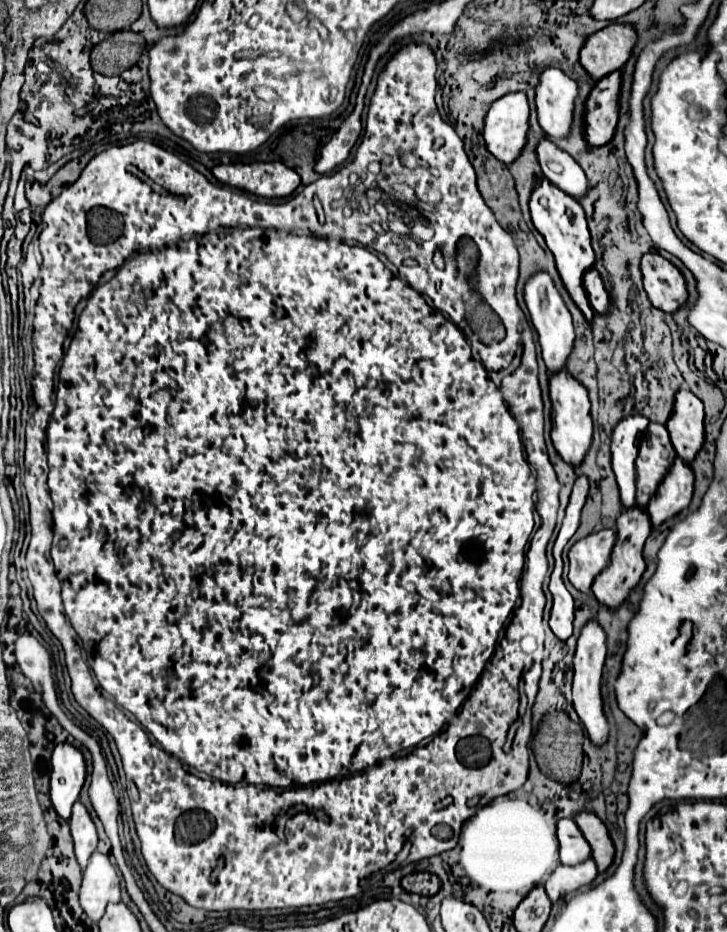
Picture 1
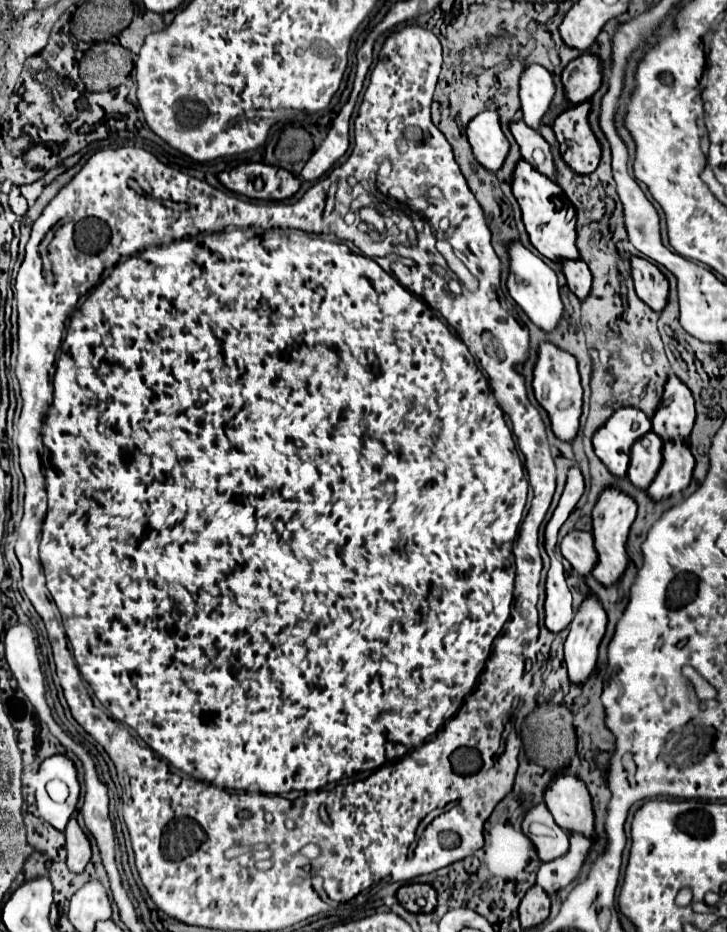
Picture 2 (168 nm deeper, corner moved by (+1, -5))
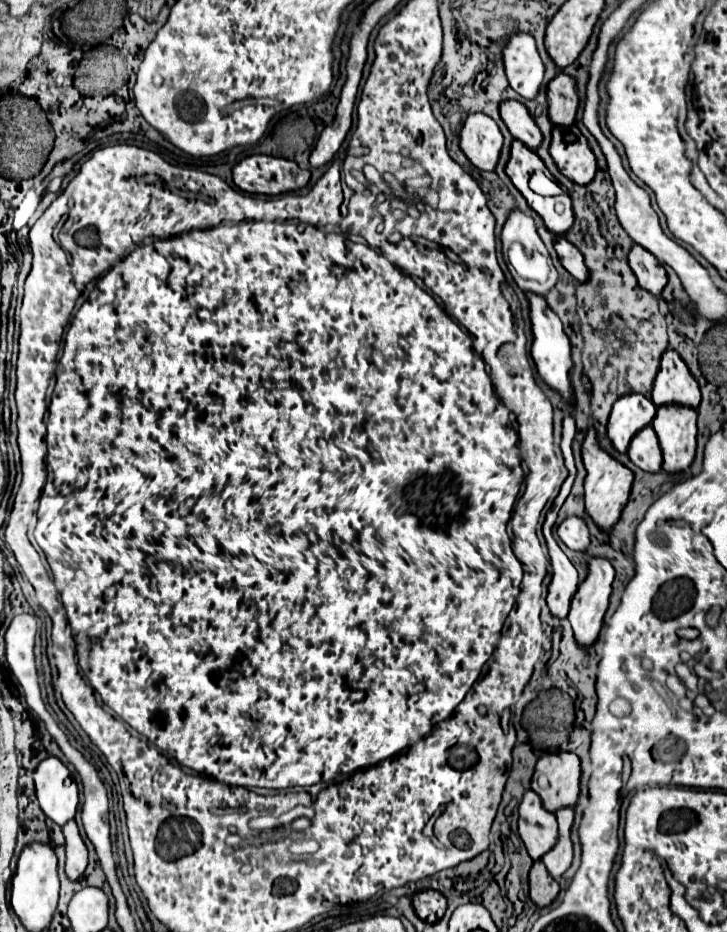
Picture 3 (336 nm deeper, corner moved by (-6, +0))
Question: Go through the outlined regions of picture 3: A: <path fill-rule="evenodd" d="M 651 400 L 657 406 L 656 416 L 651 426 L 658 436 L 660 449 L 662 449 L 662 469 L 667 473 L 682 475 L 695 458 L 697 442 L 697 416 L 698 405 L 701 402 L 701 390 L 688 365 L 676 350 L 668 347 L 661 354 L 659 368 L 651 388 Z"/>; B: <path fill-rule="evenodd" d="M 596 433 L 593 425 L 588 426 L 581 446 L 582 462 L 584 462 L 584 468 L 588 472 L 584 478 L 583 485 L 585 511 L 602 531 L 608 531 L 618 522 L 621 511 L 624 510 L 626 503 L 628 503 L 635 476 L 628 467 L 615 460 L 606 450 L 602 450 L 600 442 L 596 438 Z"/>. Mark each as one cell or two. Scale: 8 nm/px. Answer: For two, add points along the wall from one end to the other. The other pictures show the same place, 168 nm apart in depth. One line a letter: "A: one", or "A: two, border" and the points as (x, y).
A: two, border (657, 407), (662, 404), (677, 402), (696, 409)
B: one

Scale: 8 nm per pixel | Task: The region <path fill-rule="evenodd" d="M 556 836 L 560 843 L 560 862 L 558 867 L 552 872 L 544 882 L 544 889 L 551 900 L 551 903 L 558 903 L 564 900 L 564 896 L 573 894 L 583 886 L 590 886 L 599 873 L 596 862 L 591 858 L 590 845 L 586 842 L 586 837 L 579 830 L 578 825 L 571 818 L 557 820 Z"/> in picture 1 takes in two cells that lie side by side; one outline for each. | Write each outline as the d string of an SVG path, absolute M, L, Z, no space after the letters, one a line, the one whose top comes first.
M571 818L558 819L557 822L556 836L560 843L560 862L563 865L575 866L591 858L590 845L578 825Z
M592 858L575 866L561 863L544 882L544 889L551 903L562 902L564 896L579 891L583 886L590 886L598 873L598 867Z

